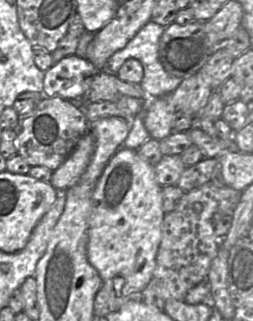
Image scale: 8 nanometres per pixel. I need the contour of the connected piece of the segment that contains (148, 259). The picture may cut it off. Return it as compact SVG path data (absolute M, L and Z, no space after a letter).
M120 148L105 166L93 193L88 227L87 258L103 281L114 277L124 278L122 296L142 292L153 278L166 215L163 211L162 188L156 180L155 166L141 158L136 150Z

